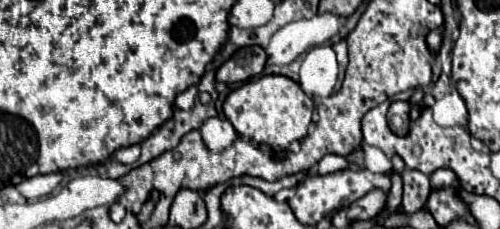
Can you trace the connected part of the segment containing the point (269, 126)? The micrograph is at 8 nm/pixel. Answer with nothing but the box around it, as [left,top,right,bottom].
[223,75,313,157]

